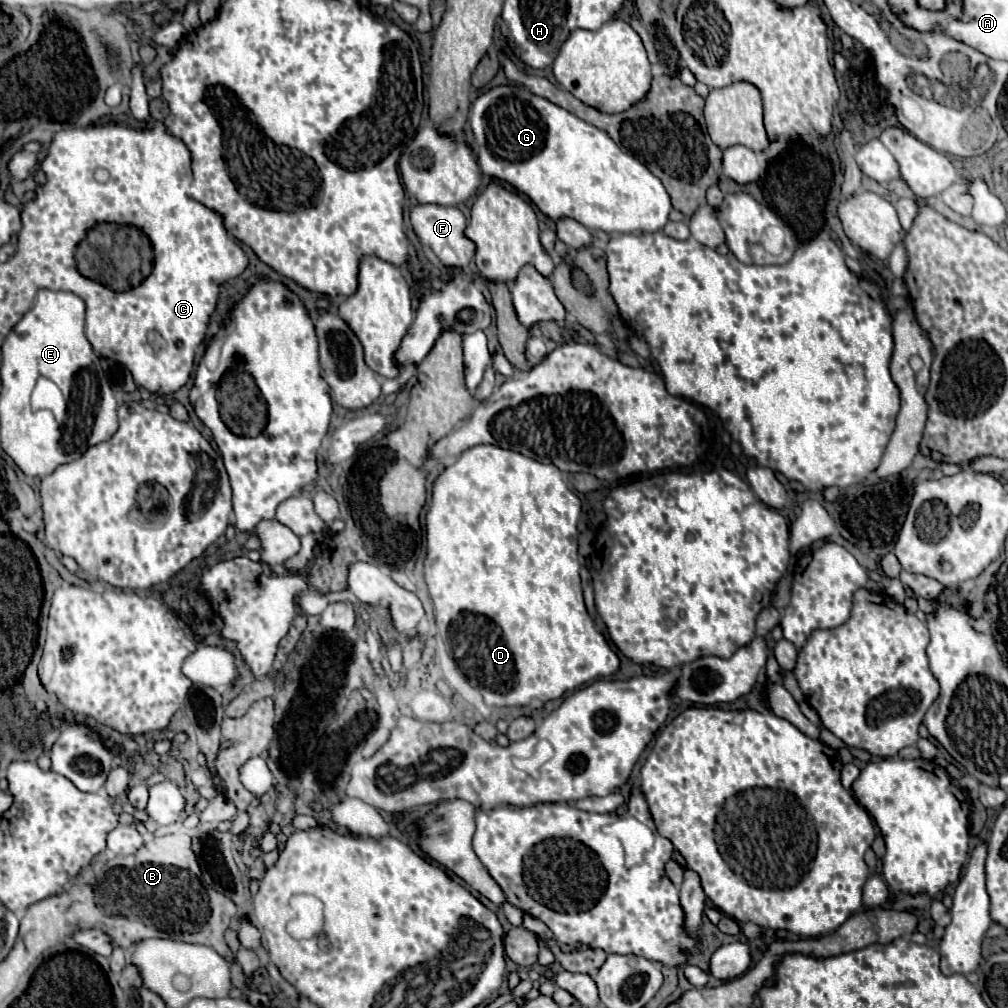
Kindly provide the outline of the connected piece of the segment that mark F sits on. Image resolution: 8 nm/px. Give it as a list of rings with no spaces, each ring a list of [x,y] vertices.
[[[417,205],[411,211],[411,225],[423,245],[429,245],[433,253],[449,267],[465,267],[473,259],[475,245],[463,235],[465,217],[457,207],[439,207],[439,205]]]

